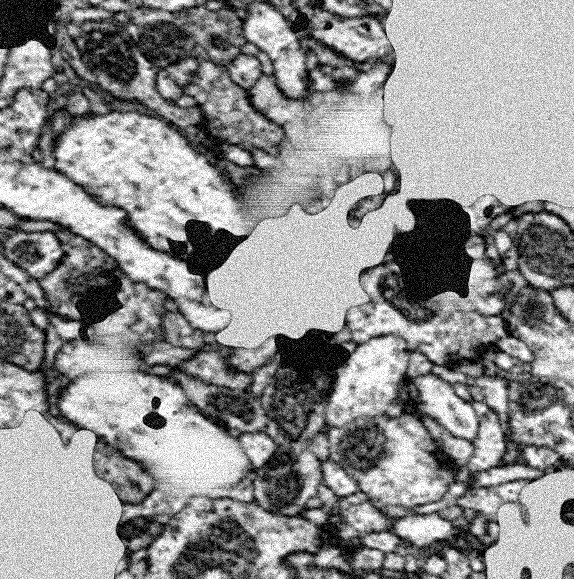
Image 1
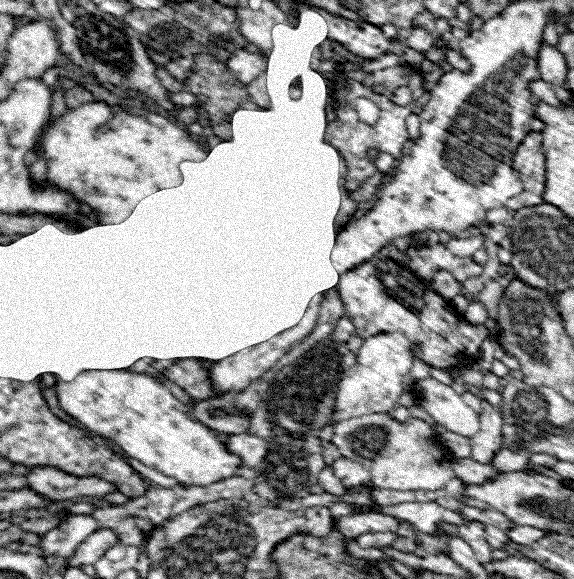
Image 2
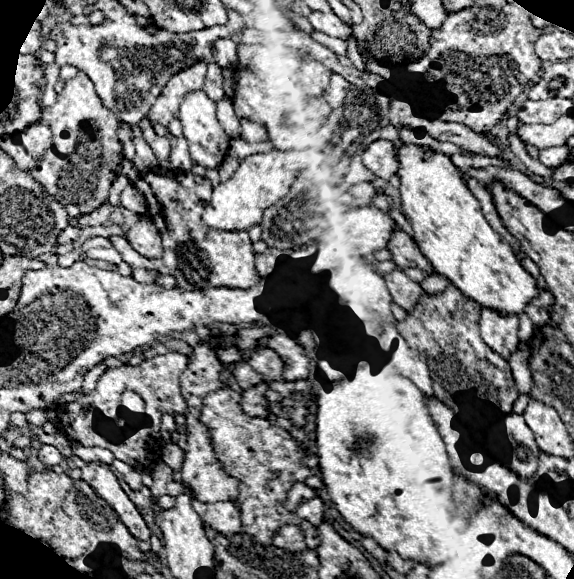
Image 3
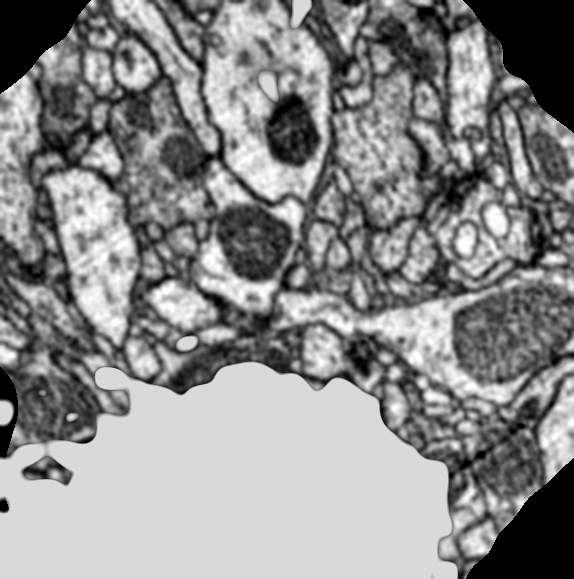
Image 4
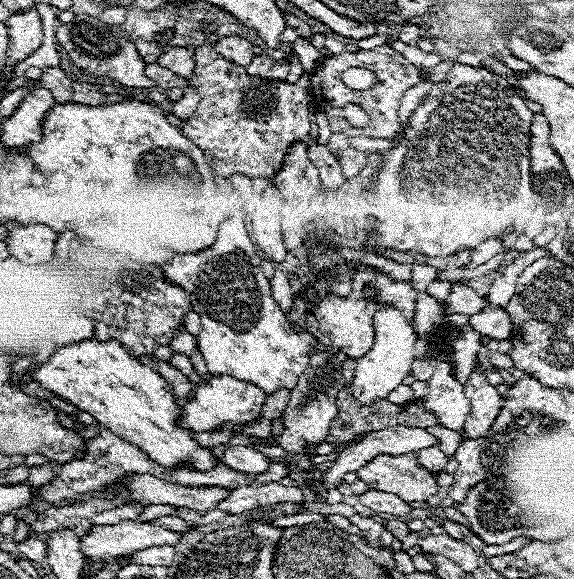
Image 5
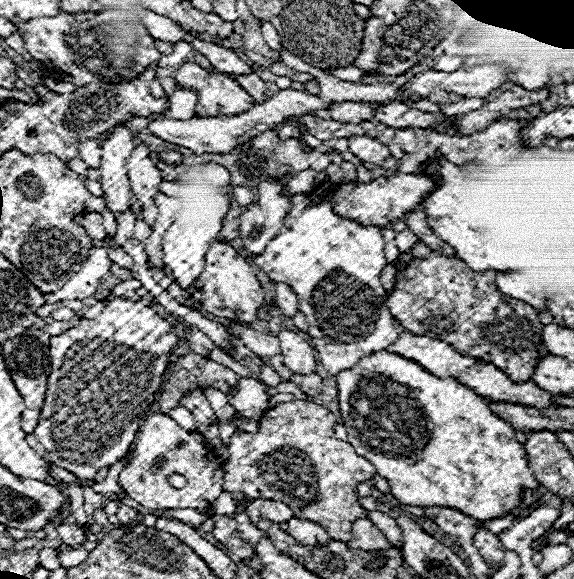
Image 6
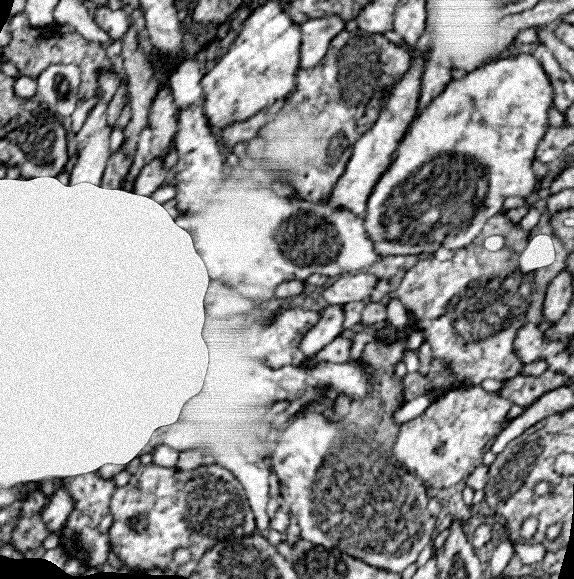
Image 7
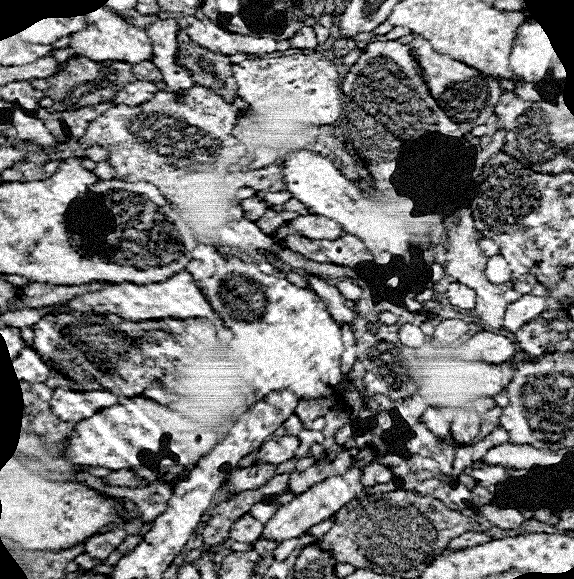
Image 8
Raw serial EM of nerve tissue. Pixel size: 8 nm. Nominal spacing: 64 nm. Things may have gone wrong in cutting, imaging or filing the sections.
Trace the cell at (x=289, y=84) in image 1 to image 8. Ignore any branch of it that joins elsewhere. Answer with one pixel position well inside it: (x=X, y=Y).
(x=110, y=37)

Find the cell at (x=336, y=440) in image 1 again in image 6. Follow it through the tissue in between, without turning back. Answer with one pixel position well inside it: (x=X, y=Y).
(x=220, y=95)

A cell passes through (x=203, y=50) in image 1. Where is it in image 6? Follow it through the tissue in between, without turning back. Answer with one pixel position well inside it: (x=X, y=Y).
(x=359, y=573)

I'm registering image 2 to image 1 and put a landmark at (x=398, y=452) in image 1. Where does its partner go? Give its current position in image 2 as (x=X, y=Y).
(x=404, y=445)

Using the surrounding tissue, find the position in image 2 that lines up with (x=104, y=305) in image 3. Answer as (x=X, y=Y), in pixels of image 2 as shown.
(x=438, y=195)

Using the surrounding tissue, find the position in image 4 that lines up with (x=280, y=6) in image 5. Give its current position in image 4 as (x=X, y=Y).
(x=489, y=104)

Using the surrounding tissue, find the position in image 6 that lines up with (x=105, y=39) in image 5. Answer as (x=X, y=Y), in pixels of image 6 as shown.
(x=432, y=571)

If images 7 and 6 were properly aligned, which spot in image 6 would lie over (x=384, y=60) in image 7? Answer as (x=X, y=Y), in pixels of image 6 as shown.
(x=517, y=359)

